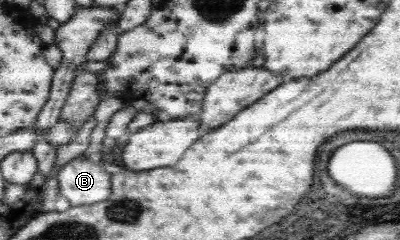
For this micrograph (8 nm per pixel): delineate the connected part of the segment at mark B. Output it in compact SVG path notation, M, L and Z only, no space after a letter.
M76 157L69 160L56 174L58 192L66 198L70 207L102 202L111 192L111 176L100 165L96 157Z

